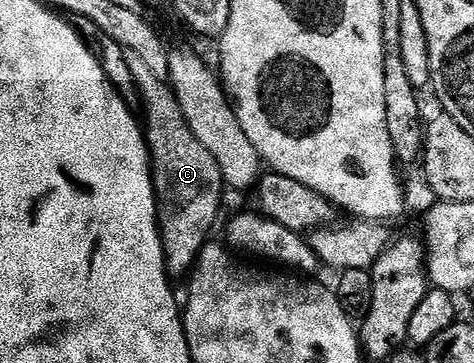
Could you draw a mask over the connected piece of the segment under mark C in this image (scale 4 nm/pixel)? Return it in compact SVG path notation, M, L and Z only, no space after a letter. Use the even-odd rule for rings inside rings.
M125 50L124 58L141 96L140 111L145 111L143 131L157 195L157 226L161 230L165 270L170 277L185 278L197 263L197 256L210 239L209 231L216 226L217 215L221 212L223 181L219 162L215 162L203 142L191 134L191 126L187 126L187 118L183 118L183 106L179 106L179 98L175 98L169 81L155 78L155 73L138 53Z

